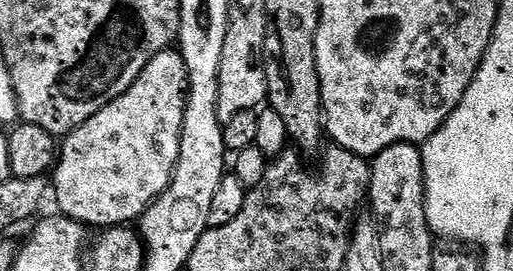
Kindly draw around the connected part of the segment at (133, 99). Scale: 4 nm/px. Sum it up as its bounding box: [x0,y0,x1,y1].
[51,48,189,231]

